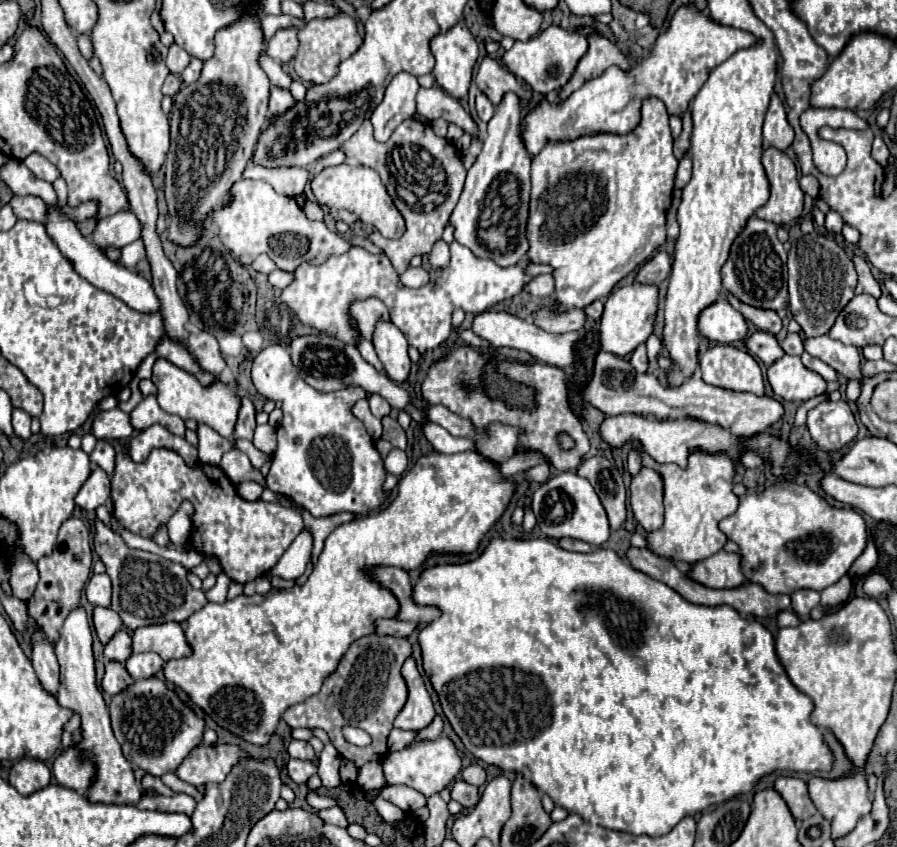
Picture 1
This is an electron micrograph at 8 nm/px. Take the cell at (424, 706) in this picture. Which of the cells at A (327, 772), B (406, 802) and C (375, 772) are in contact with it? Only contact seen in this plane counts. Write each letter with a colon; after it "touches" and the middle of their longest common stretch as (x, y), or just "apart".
A: apart
B: apart
C: apart

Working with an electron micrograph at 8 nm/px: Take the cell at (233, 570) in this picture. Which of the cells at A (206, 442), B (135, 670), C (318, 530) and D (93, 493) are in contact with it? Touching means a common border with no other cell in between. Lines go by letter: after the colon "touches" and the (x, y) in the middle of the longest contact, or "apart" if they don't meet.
A: touches (208, 464)
B: apart
C: touches (302, 518)
D: touches (110, 487)

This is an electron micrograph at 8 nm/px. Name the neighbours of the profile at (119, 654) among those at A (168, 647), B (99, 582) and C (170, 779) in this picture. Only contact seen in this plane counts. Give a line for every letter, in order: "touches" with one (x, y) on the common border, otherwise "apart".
A: touches (132, 644)
B: apart
C: apart

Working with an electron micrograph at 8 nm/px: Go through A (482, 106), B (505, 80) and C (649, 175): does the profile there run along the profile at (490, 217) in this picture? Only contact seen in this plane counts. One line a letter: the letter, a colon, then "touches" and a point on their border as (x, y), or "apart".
A: touches (493, 113)
B: touches (507, 92)
C: touches (528, 211)

